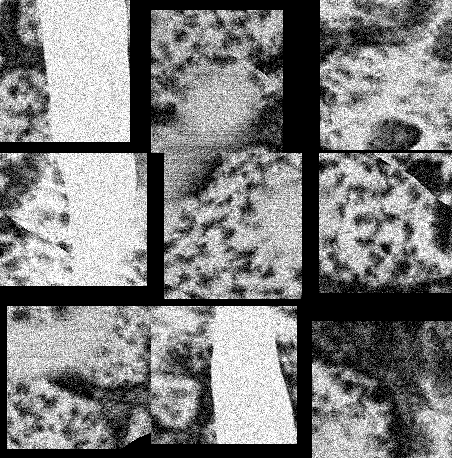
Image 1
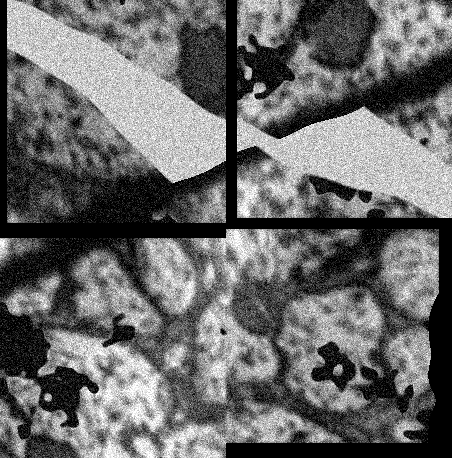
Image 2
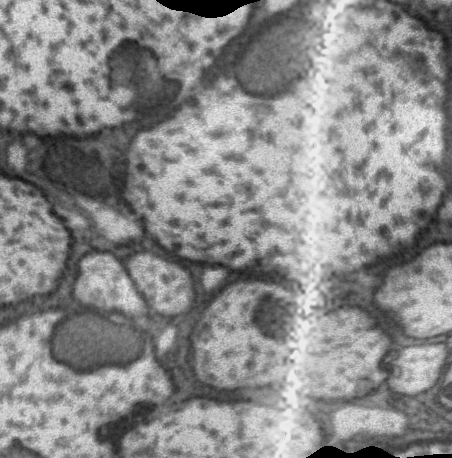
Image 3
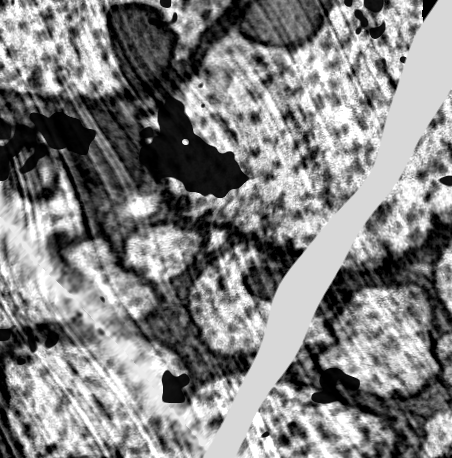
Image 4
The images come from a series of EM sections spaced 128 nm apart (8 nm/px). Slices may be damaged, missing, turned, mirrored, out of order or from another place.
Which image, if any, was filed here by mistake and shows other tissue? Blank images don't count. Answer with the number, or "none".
none

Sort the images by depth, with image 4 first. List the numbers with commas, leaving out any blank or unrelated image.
4, 2, 1, 3

